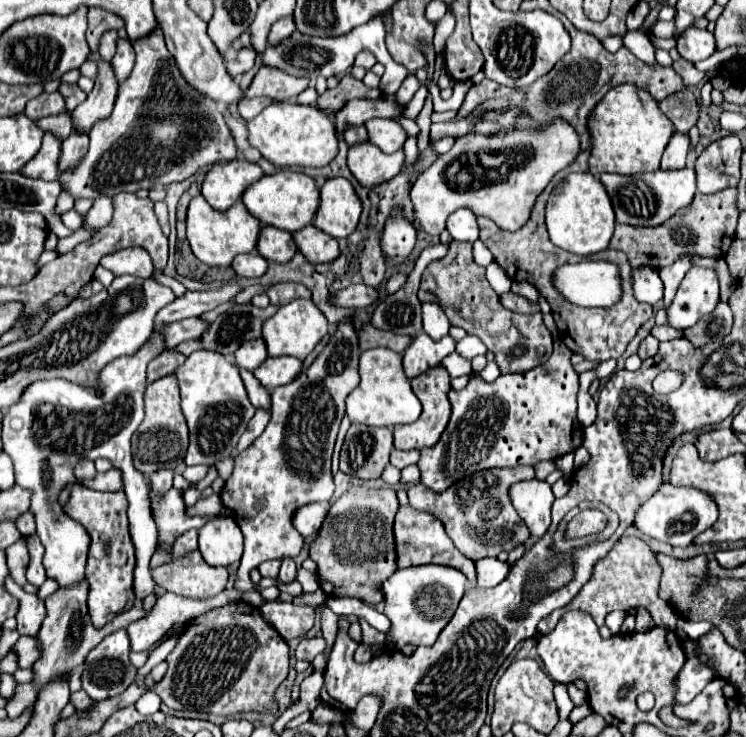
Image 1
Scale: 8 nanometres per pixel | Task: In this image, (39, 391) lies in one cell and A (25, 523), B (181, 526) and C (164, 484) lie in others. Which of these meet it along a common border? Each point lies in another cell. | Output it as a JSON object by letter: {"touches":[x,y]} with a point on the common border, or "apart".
{"A":{"touches":[34,520]},"B":{"touches":[153,517]},"C":{"touches":[148,483]}}

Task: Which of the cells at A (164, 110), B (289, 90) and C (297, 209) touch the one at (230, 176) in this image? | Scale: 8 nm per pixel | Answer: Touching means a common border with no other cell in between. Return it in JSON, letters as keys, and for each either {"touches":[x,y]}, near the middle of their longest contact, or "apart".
{"A":{"touches":[221,161]},"B":"apart","C":{"touches":[251,184]}}

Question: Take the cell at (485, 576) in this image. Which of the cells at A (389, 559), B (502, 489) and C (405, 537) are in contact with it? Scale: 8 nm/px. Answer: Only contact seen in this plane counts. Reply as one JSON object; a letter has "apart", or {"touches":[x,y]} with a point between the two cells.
{"A":"apart","B":{"touches":[485,556]},"C":{"touches":[476,573]}}

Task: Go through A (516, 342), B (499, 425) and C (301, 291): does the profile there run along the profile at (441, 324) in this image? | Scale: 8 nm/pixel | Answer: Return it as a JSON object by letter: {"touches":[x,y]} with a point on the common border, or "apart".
{"A":{"touches":[441,309]},"B":"apart","C":"apart"}

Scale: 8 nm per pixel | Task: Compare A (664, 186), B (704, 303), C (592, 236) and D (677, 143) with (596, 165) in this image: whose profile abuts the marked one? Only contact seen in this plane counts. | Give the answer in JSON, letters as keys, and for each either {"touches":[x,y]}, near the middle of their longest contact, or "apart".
{"A":{"touches":[631,174]},"B":"apart","C":{"touches":[593,174]},"D":{"touches":[665,148]}}

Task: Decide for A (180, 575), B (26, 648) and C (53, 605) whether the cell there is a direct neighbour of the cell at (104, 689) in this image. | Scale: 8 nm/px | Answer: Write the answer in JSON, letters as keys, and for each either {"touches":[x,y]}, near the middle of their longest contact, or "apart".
{"A":"apart","B":"apart","C":{"touches":[101,641]}}

